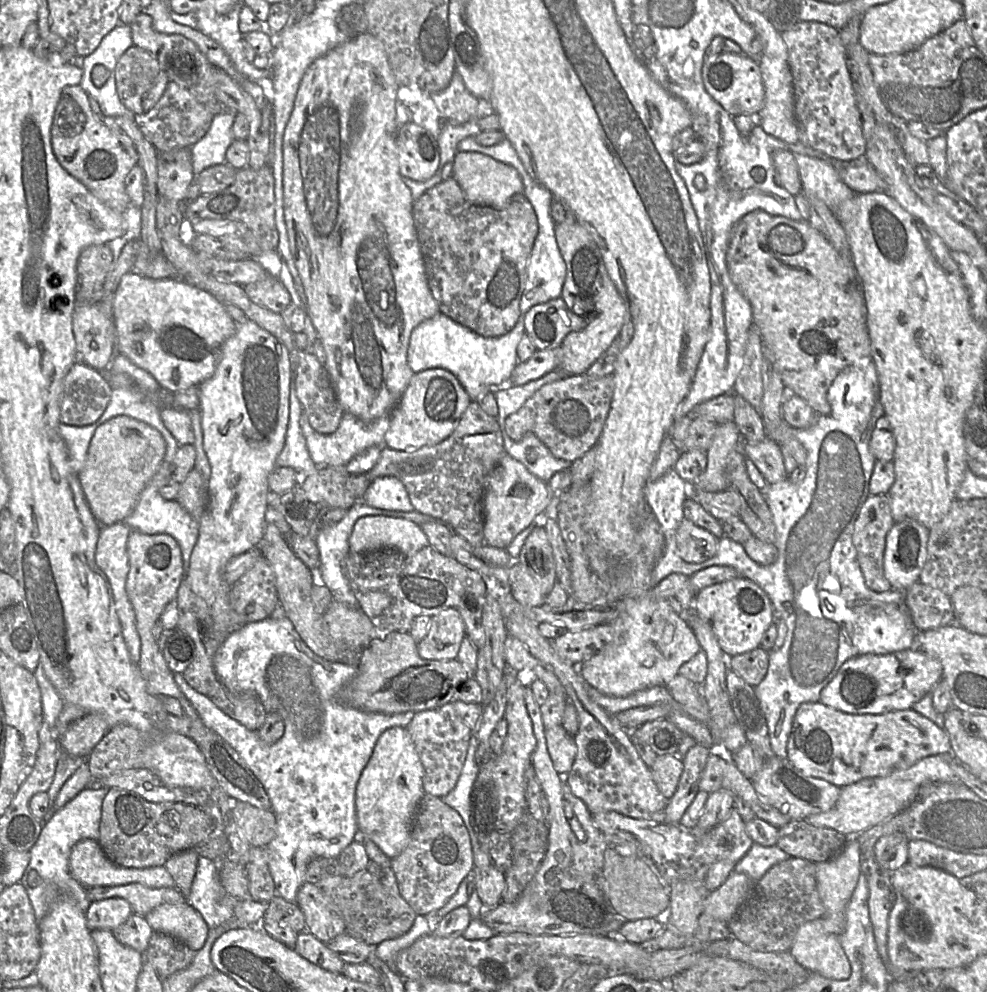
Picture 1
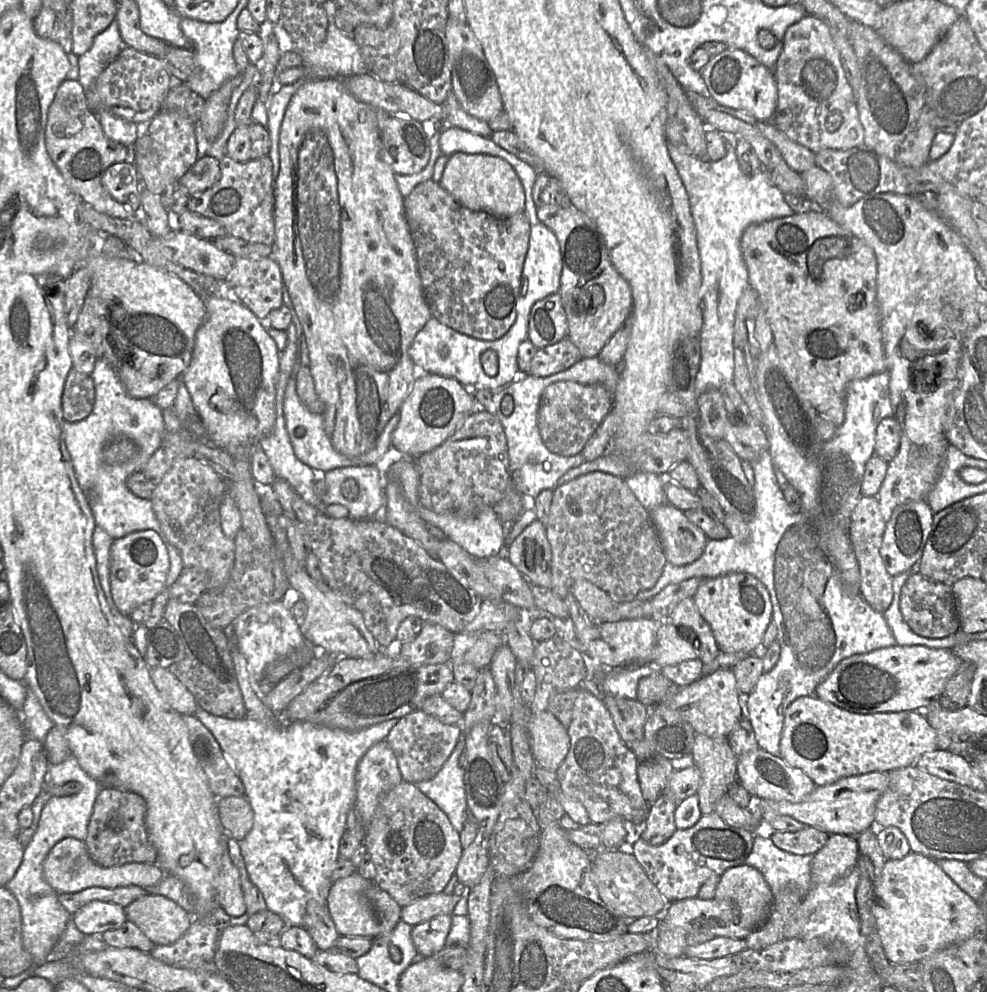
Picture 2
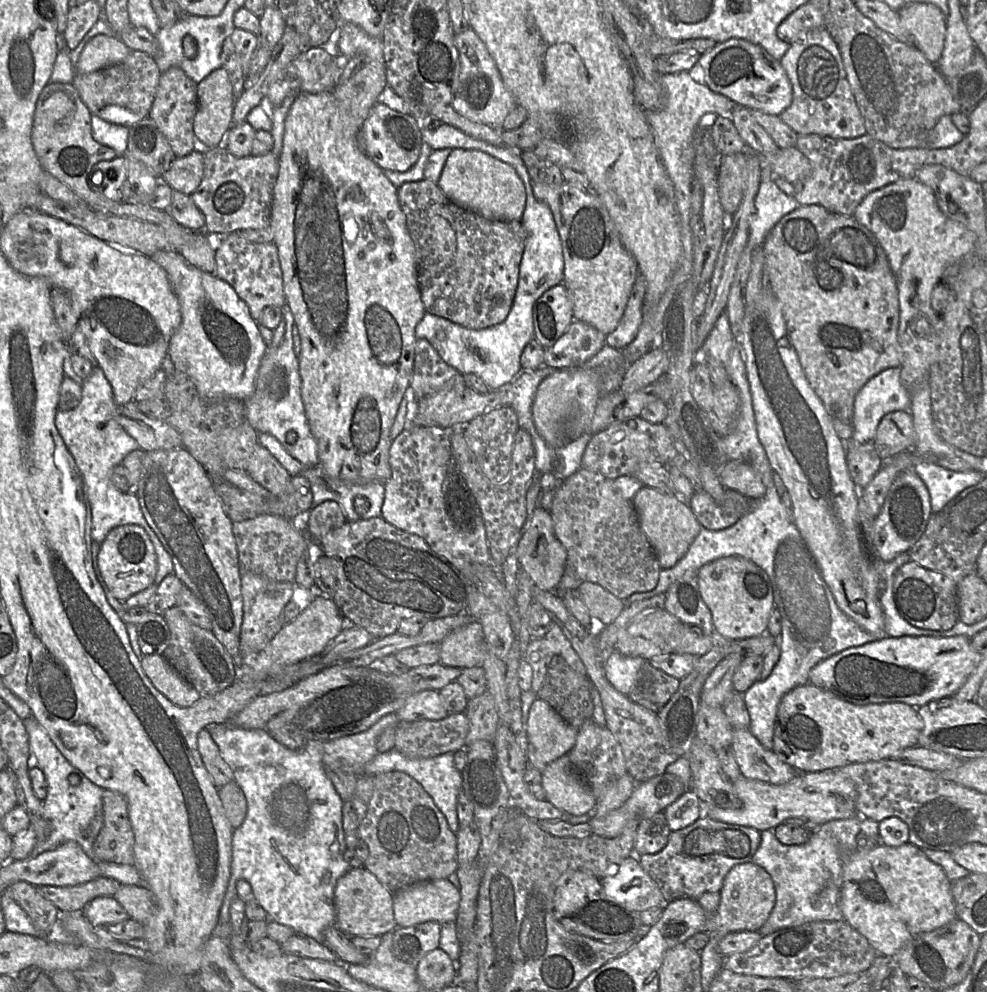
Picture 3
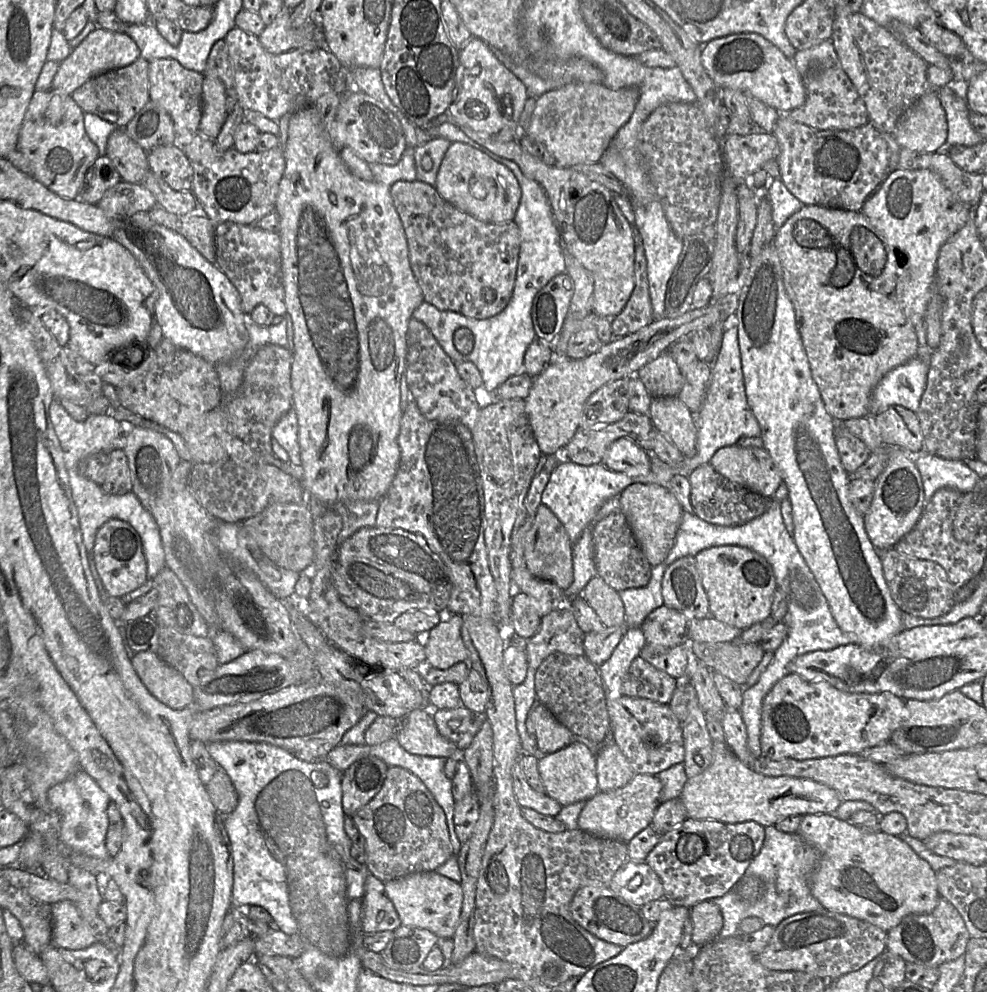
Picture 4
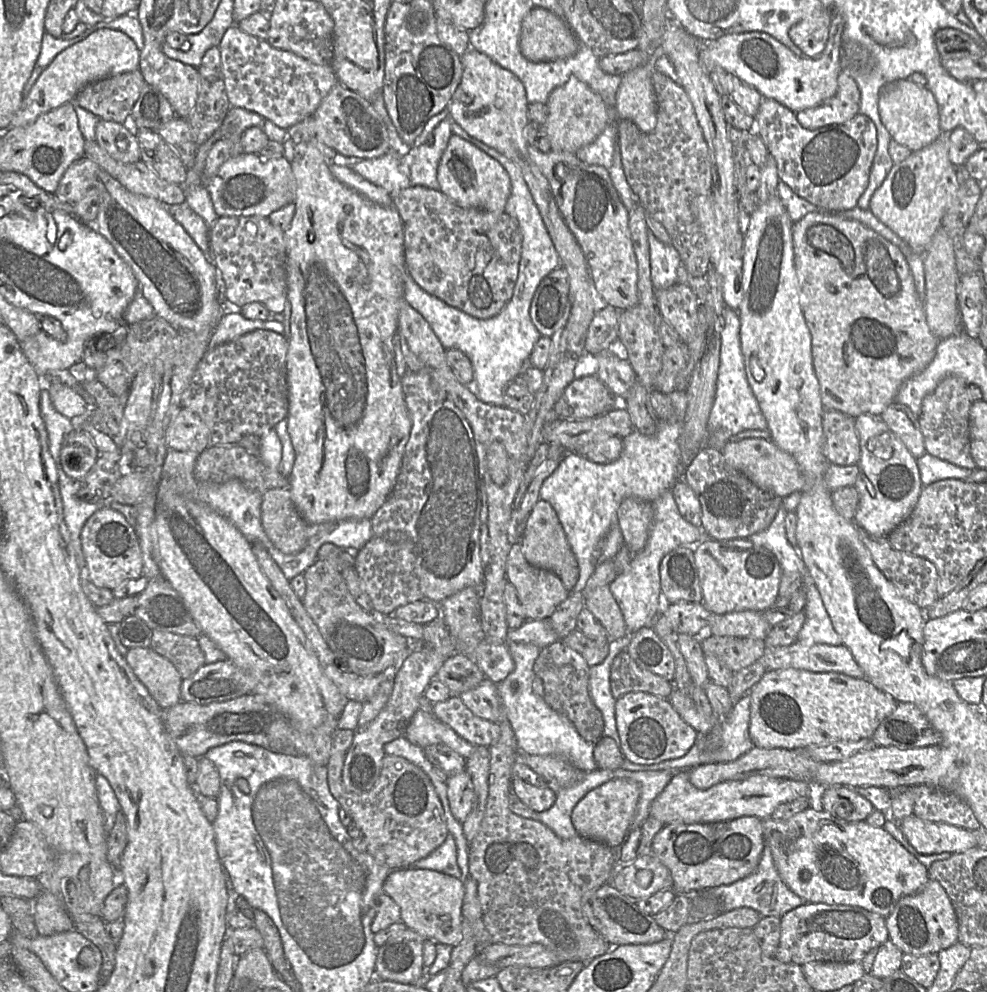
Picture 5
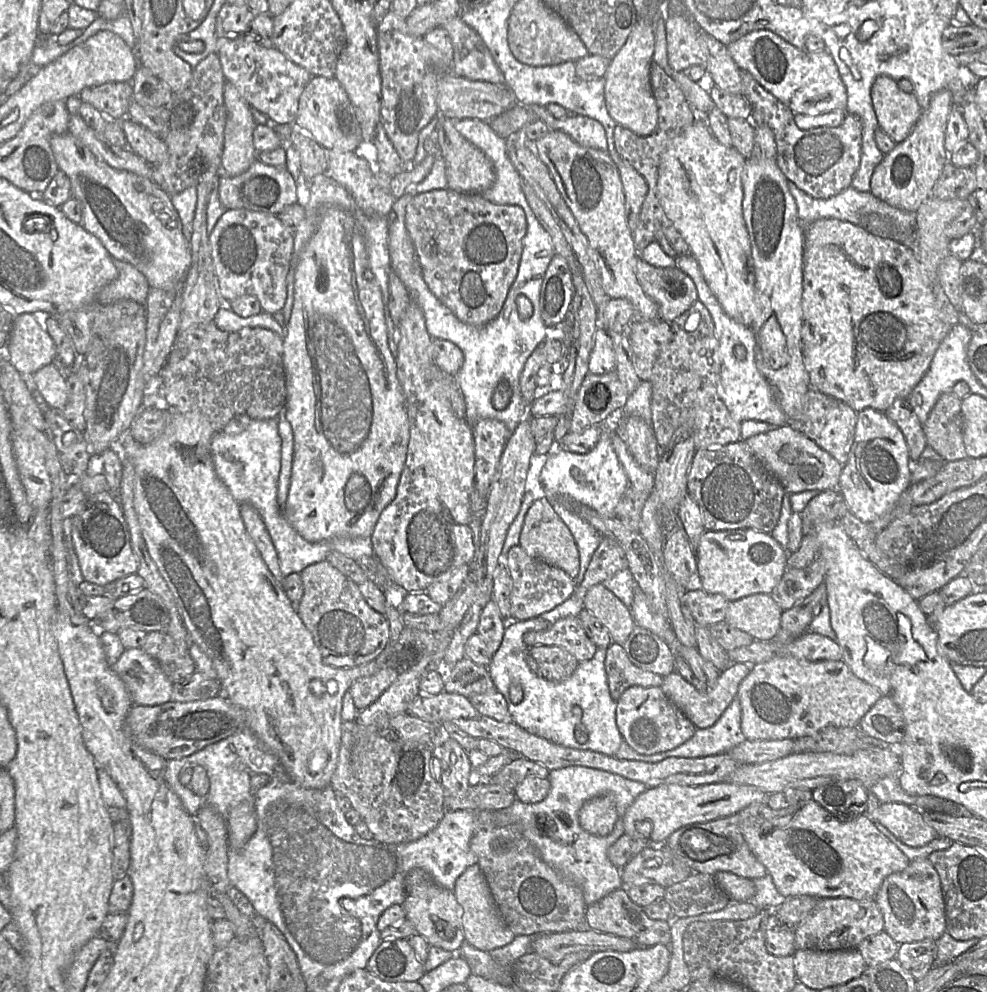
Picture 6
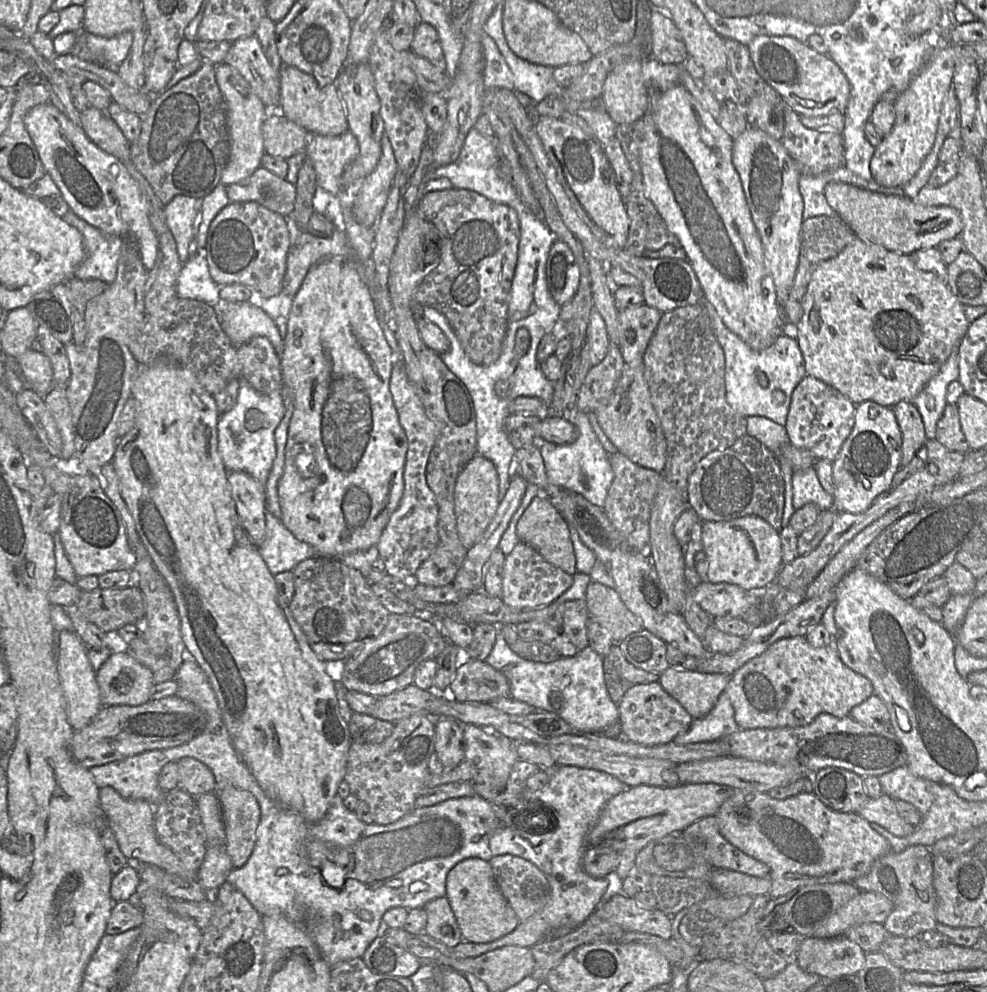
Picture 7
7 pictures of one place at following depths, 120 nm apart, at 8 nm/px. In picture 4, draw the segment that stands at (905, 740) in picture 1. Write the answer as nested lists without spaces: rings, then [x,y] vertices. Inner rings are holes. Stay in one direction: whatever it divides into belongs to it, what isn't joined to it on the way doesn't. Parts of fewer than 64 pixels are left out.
[[[788,673],[773,686],[763,700],[761,751],[763,756],[772,760],[858,755],[867,748],[888,742],[905,718],[905,700],[890,692],[848,693],[836,689],[826,681],[810,682],[796,673]]]

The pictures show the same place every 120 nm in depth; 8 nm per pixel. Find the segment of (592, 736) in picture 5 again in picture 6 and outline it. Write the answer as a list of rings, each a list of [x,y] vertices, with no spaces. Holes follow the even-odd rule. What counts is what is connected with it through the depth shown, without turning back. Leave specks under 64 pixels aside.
[[[535,645],[530,647],[526,662],[531,670],[540,670],[540,676],[552,682],[568,679],[579,661],[567,650],[556,645]]]

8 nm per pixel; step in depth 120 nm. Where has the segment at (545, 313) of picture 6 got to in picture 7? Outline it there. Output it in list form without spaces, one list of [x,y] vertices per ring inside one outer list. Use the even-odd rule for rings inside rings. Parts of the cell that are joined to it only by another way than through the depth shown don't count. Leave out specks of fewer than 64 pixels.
[[[554,240],[546,261],[545,274],[550,294],[559,306],[573,299],[579,285],[580,268],[566,243]]]

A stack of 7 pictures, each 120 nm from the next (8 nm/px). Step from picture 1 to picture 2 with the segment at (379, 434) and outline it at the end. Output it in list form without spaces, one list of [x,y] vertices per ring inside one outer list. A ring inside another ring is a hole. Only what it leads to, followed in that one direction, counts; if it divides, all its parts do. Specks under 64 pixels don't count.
[[[295,374],[289,378],[286,385],[283,400],[283,413],[286,431],[295,456],[317,473],[324,473],[339,467],[377,465],[387,459],[389,455],[392,455],[391,435],[400,418],[398,412],[390,418],[372,449],[356,457],[347,457],[333,448],[325,432],[322,415],[309,412],[301,403],[296,392]]]

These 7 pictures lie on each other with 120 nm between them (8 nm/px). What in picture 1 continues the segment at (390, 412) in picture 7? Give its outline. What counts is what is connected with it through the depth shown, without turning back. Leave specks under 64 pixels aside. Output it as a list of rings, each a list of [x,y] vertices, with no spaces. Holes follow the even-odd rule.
[[[364,32],[349,38],[325,55],[317,58],[305,71],[294,101],[293,110],[283,136],[283,194],[284,218],[289,247],[301,278],[306,298],[305,311],[322,344],[327,371],[336,398],[345,411],[364,422],[389,416],[414,373],[407,363],[407,351],[413,330],[423,321],[439,313],[426,277],[423,256],[413,221],[413,197],[399,171],[396,137],[399,129],[396,103],[399,85],[390,67],[383,43]]]

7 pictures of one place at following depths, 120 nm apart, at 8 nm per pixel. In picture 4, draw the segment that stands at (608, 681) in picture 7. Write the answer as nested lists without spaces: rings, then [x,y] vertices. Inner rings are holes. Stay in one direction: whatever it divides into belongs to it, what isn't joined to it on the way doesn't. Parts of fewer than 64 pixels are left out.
[[[637,657],[630,664],[623,679],[621,693],[625,696],[669,704],[677,686],[677,679]]]

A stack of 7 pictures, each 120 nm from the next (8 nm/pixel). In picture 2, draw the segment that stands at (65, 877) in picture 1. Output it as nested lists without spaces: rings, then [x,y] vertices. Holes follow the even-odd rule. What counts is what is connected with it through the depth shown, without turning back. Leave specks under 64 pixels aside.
[[[73,755],[60,764],[50,764],[48,775],[56,786],[76,781],[82,788],[74,795],[52,796],[48,799],[42,810],[38,828],[24,847],[22,862],[13,878],[5,885],[19,902],[22,915],[22,941],[24,948],[32,957],[34,966],[40,966],[48,961],[48,956],[67,922],[73,918],[73,915],[60,903],[59,893],[46,881],[43,863],[53,846],[62,839],[73,837],[85,842],[94,804],[102,788],[97,780],[82,769]]]

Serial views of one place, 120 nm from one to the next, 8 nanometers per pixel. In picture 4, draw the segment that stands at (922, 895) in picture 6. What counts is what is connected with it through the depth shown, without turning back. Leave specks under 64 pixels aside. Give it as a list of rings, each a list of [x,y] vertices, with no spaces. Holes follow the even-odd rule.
[[[940,897],[938,905],[932,912],[909,914],[896,927],[890,929],[886,950],[899,955],[906,962],[939,968],[943,963],[965,955],[970,939],[961,914],[951,902]]]

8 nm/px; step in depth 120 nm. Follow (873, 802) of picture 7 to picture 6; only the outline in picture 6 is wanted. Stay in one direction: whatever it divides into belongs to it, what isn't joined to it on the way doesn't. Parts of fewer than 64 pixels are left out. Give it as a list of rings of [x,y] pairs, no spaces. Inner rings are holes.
[[[880,803],[872,820],[883,824],[911,847],[922,847],[939,837],[937,831],[925,822],[921,810],[904,803]]]

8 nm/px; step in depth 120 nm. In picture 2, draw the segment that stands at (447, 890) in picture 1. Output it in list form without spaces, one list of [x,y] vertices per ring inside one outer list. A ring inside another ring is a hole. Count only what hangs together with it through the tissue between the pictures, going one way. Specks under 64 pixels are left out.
[[[404,780],[381,798],[372,821],[365,829],[364,845],[375,865],[374,882],[400,907],[405,907],[427,895],[442,892],[451,876],[455,874],[463,851],[459,833],[447,815],[415,784]]]

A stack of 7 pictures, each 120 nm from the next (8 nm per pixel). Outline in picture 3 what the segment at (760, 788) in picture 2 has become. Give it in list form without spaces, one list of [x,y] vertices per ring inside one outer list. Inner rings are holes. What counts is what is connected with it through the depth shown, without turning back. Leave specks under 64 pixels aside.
[[[733,728],[732,749],[741,774],[770,784],[784,784],[800,772],[764,748],[748,728]]]

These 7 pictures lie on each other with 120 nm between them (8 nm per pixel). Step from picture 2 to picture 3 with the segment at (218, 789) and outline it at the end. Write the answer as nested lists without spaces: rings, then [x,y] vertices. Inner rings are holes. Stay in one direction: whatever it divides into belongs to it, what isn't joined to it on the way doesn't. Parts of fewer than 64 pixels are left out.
[[[208,728],[203,729],[198,734],[198,749],[202,761],[217,788],[234,781],[233,771],[222,758]]]

